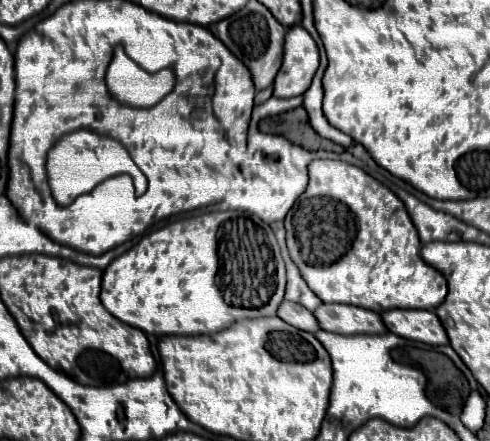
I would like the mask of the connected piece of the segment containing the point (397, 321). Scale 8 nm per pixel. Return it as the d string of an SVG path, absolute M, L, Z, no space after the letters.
M390 309L382 313L384 325L412 341L422 341L428 345L446 345L448 335L446 329L442 327L438 315L428 309Z

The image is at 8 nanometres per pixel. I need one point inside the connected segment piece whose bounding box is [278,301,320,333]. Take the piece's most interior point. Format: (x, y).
(295, 314)

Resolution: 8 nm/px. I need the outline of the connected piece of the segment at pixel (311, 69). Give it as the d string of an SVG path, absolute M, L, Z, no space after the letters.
M294 25L286 33L284 61L274 81L274 97L304 95L320 65L316 41L302 25Z

